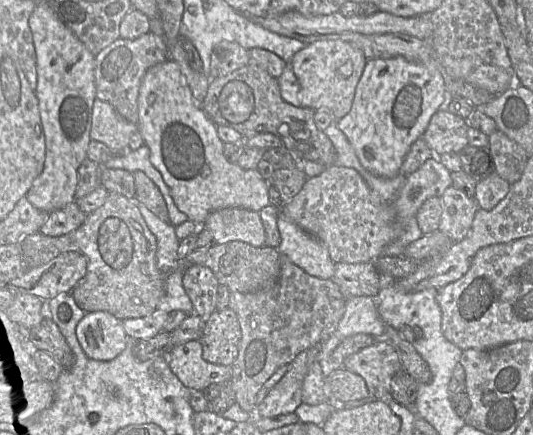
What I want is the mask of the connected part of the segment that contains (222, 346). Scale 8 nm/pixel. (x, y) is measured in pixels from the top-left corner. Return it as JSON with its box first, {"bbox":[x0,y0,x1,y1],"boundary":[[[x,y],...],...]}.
{"bbox":[200,309,241,367],"boundary":[[[216,309],[204,322],[200,338],[202,357],[217,365],[232,367],[239,353],[241,328],[236,313],[230,309]]]}

